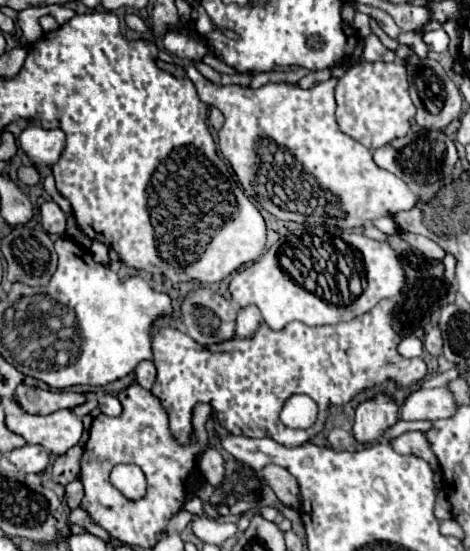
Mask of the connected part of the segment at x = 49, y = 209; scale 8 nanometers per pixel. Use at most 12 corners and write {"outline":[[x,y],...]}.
{"outline":[[54,202],[40,208],[48,234],[64,234],[66,216]]}

